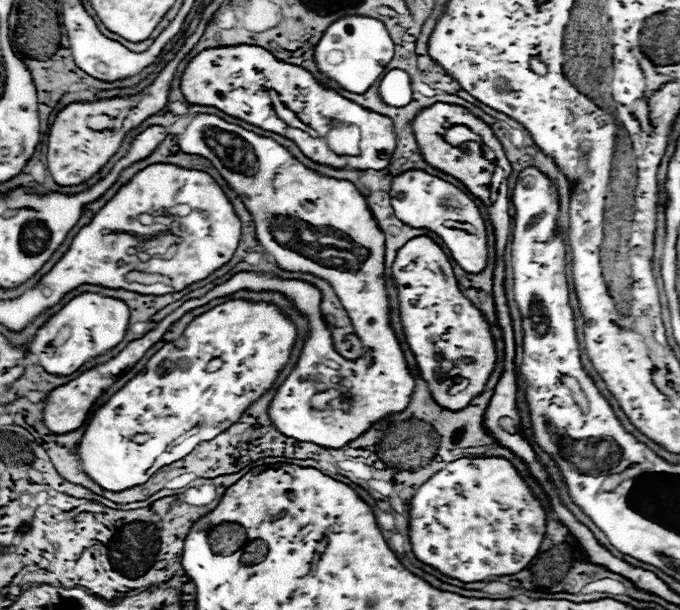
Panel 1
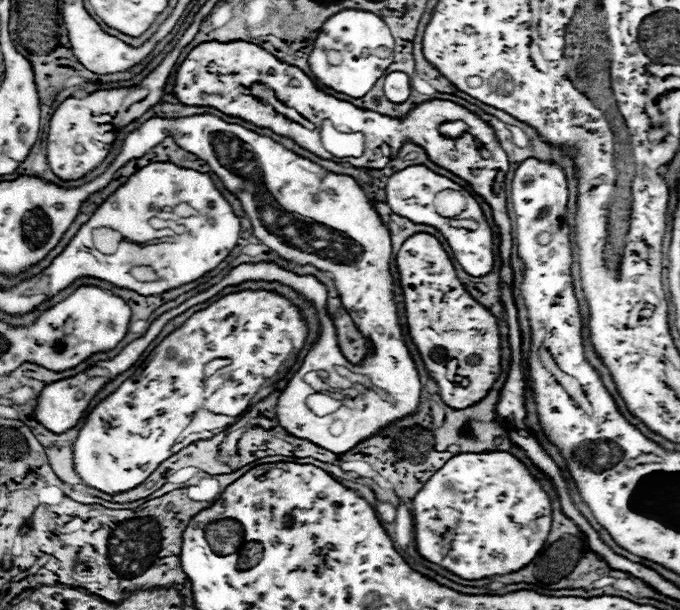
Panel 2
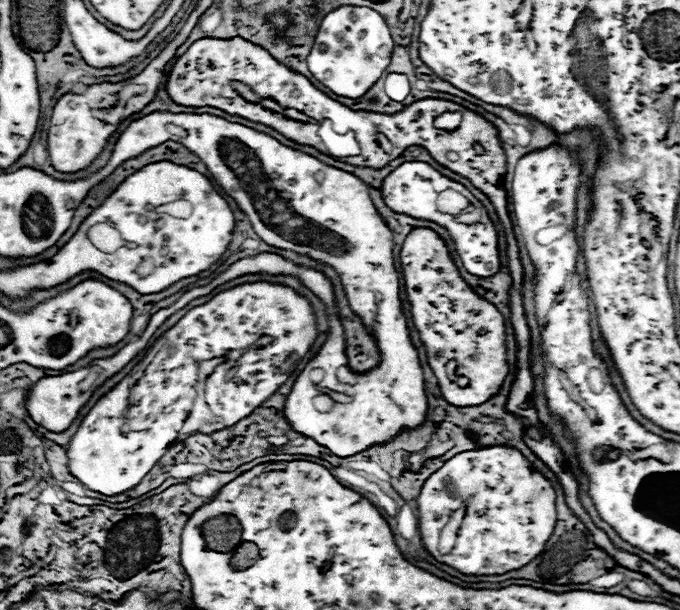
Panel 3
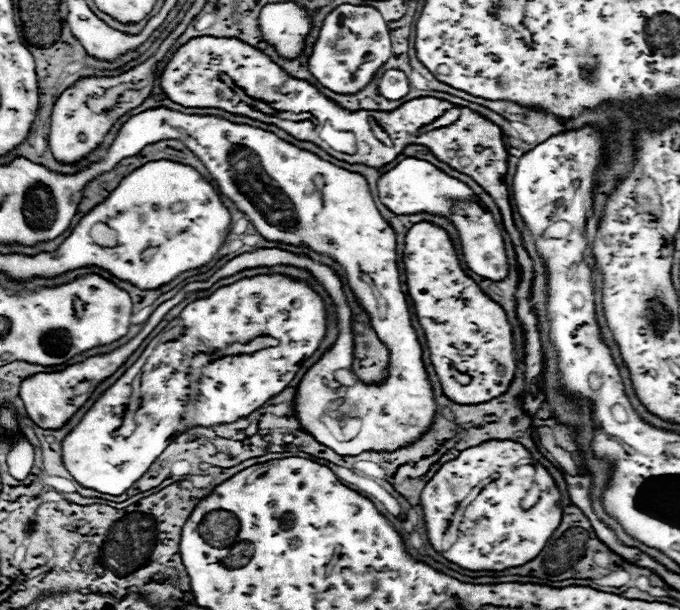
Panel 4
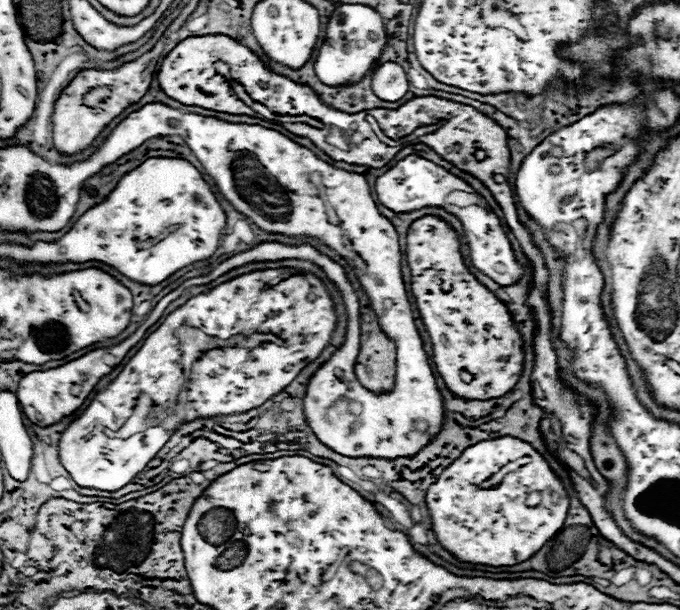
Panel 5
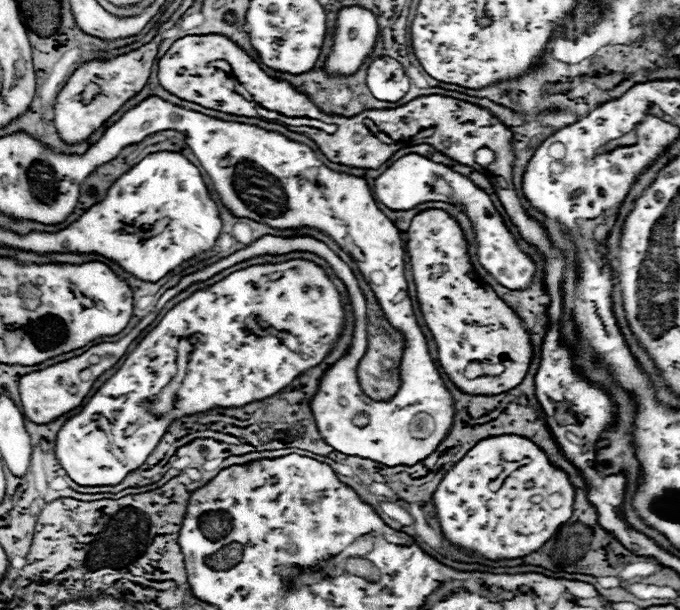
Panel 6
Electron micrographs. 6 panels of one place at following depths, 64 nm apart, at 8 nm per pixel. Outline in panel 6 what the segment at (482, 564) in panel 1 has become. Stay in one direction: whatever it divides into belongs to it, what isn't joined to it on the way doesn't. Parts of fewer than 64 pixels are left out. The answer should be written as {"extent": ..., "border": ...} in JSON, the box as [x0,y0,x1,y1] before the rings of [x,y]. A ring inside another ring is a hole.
{"extent":[432,434,574,562],"border":[[[504,434],[480,440],[470,448],[466,456],[444,474],[432,494],[432,504],[436,508],[442,534],[452,546],[494,562],[514,560],[542,548],[556,530],[568,522],[574,508],[574,488],[568,482],[568,476],[552,466],[534,442],[522,436]],[[526,456],[532,462],[512,472],[498,492],[490,492],[486,488],[486,484],[502,472],[502,466],[496,464],[498,458],[520,460]],[[536,494],[542,496],[540,504],[530,502]]]}

